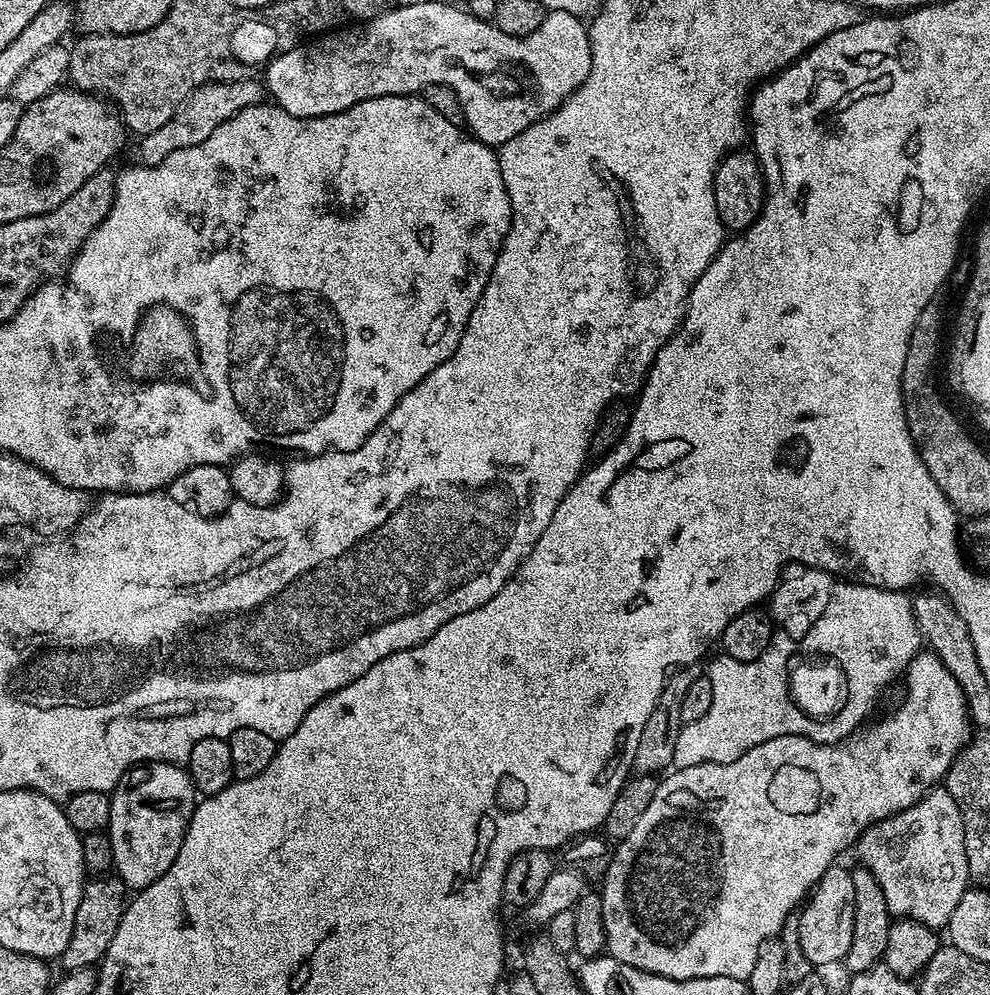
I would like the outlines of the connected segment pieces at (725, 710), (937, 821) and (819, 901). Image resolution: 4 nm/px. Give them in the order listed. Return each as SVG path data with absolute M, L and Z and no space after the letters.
M840 582L833 587L822 618L810 626L805 636L773 635L768 649L754 658L754 662L738 662L729 656L717 655L717 660L706 668L712 691L710 710L692 724L681 727L678 742L674 742L672 768L729 764L742 758L746 750L779 736L804 736L816 744L847 740L865 723L864 715L871 710L872 699L896 675L899 677L921 651L922 637L908 595L907 591L891 592L865 584Z
M943 786L929 788L914 806L867 828L856 841L854 852L860 855L862 867L870 870L878 886L882 886L893 917L922 922L927 928L943 929L950 922L950 914L954 914L954 906L962 902L962 894L970 887L962 810L958 810L958 802Z
M833 866L824 871L798 912L798 942L802 946L802 954L806 954L813 966L839 965L850 950L850 934L854 934L854 882L851 871L840 867Z

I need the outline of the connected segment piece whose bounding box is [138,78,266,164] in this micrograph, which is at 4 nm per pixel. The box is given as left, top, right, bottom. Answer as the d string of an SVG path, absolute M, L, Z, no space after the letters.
M245 78L242 80L209 82L203 84L201 88L195 88L191 96L169 118L166 126L139 137L141 156L139 159L145 164L162 162L162 158L174 154L174 150L182 150L186 146L196 146L198 142L206 142L206 138L210 138L210 134L214 134L214 130L222 122L226 122L231 116L238 114L238 110L246 110L246 106L265 103L265 85L259 79L256 80Z

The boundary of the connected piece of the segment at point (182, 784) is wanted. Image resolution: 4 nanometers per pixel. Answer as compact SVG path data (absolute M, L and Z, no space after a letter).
M149 760L125 772L110 793L110 822L106 829L114 850L112 867L125 889L150 886L174 866L197 803L196 787L179 763Z

